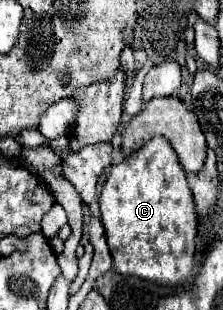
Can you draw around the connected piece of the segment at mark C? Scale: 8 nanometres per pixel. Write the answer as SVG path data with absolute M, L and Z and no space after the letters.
M155 136L131 158L111 166L99 194L99 208L117 272L161 286L179 286L191 276L197 254L199 218L185 170L165 138Z

